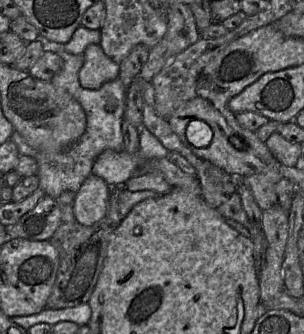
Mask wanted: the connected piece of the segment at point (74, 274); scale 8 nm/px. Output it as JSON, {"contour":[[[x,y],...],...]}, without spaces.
{"contour":[[[111,189],[106,216],[93,225],[82,225],[73,212],[75,196],[76,192],[65,191],[56,199],[61,212],[61,223],[49,241],[58,252],[59,267],[46,303],[48,309],[72,308],[88,303],[102,271],[111,236],[124,219],[121,219],[118,210],[118,192],[112,193]]]}

